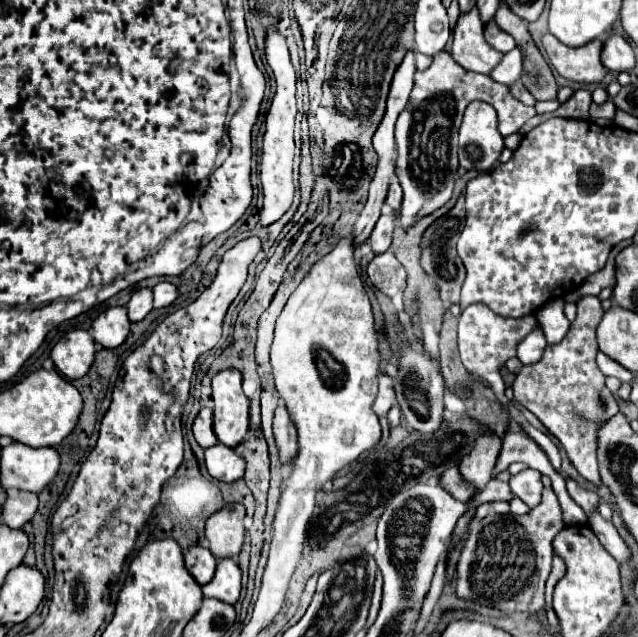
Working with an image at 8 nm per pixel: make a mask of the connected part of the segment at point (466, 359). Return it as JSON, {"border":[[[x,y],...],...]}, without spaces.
{"border":[[[471,304],[463,310],[459,318],[459,352],[463,366],[483,378],[495,392],[499,402],[505,402],[505,382],[501,378],[501,368],[509,358],[517,354],[517,344],[537,326],[535,316],[523,316],[523,318],[505,318],[489,310],[485,304]]]}

